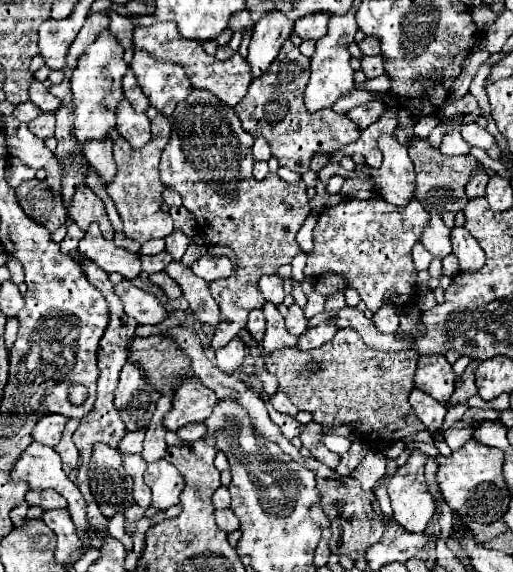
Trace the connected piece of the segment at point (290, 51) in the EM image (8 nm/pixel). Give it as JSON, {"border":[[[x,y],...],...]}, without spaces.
{"border":[[[289,39],[283,43],[279,55],[271,63],[271,69],[257,77],[249,85],[247,97],[235,105],[235,113],[241,119],[241,127],[251,137],[265,137],[271,145],[273,157],[279,159],[281,167],[289,167],[295,173],[305,173],[313,153],[319,149],[335,151],[349,143],[355,143],[361,135],[357,125],[349,121],[345,115],[335,113],[333,109],[325,109],[319,113],[307,113],[303,105],[303,91],[309,79],[309,59],[301,55],[299,47],[295,47]]]}

